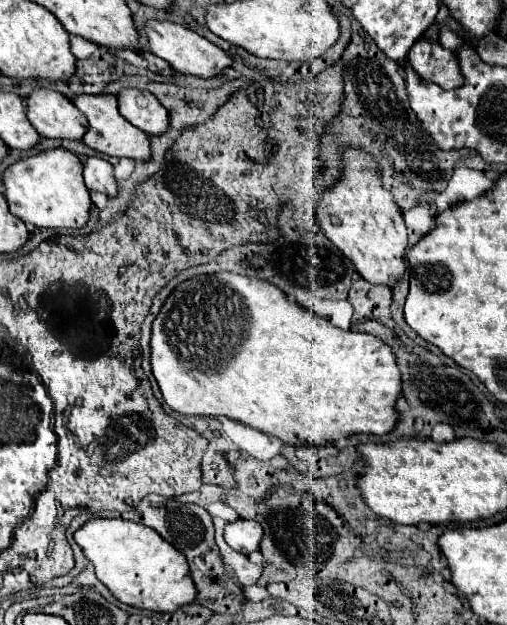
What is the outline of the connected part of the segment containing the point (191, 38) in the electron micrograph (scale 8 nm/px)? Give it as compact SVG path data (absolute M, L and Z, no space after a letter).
M149 21L145 27L145 33L149 37L149 51L161 59L165 59L175 71L185 73L185 75L195 75L195 77L217 77L223 75L227 67L231 67L233 59L213 45L211 41L205 41L201 35L197 35L191 29L185 29L183 25L169 23L169 21Z

